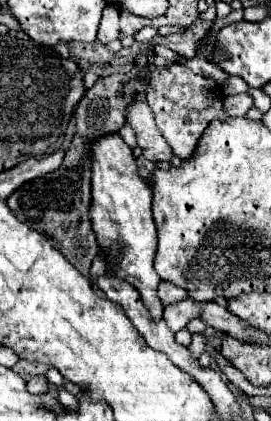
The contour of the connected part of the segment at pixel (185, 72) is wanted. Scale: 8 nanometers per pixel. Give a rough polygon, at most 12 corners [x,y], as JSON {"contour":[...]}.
{"contour":[[182,64],[154,68],[146,86],[160,134],[186,160],[224,92]]}

